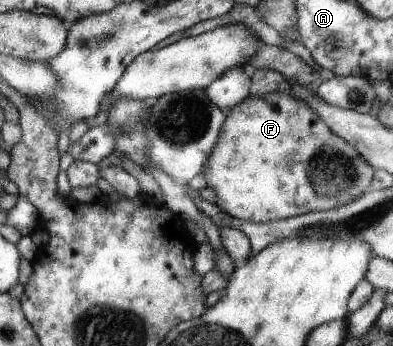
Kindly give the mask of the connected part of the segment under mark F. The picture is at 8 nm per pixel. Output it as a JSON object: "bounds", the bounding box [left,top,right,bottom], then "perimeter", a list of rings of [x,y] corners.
{"bounds":[205,90,377,222],"perimeter":[[[281,90],[266,95],[265,97],[251,95],[246,102],[241,103],[241,105],[238,105],[228,113],[228,120],[224,132],[219,140],[218,148],[207,164],[205,177],[209,186],[218,191],[218,203],[221,205],[223,211],[227,211],[231,216],[247,220],[248,222],[271,222],[289,219],[317,210],[335,210],[341,206],[356,202],[371,191],[373,182],[376,181],[377,172],[376,167],[373,167],[373,164],[362,155],[360,149],[352,143],[349,143],[349,140],[341,137],[340,134],[321,117],[321,114],[308,104],[308,101],[303,102],[302,100],[298,100],[292,95],[291,91],[285,92]]]}

